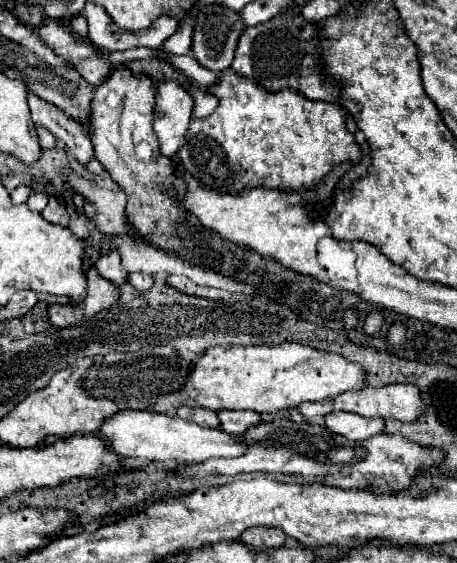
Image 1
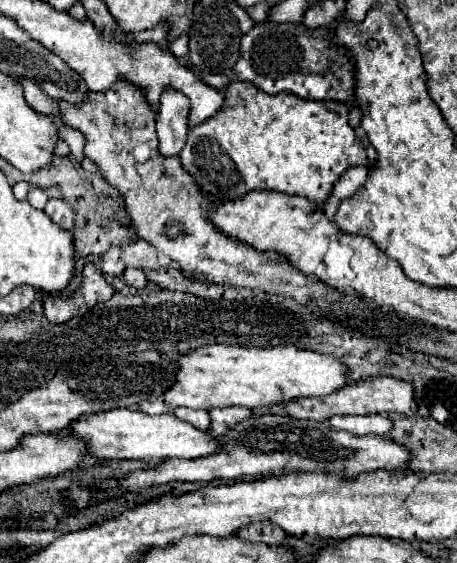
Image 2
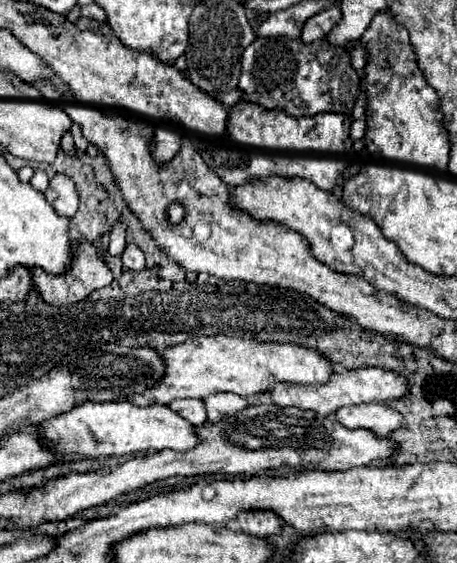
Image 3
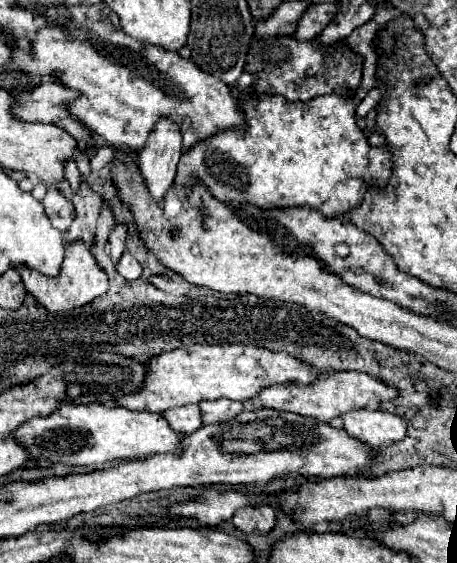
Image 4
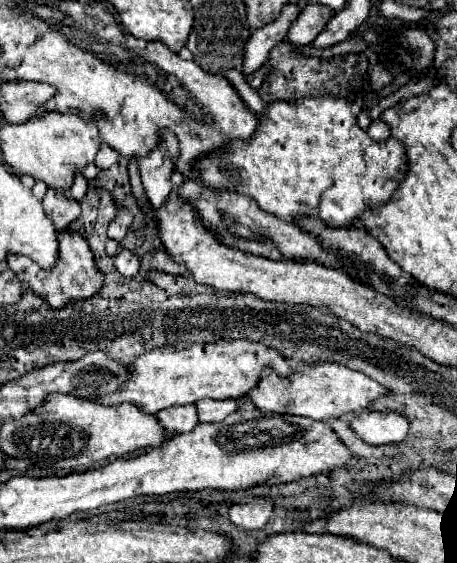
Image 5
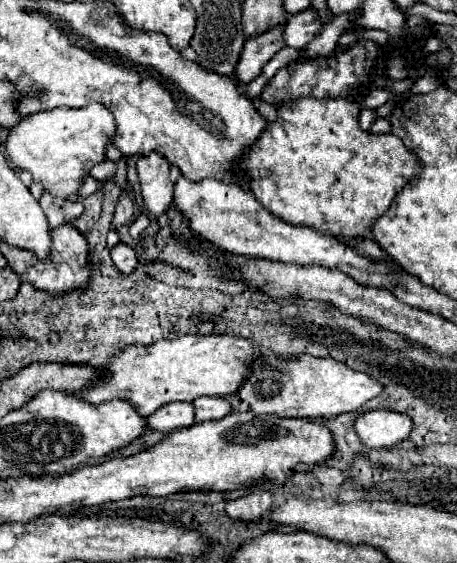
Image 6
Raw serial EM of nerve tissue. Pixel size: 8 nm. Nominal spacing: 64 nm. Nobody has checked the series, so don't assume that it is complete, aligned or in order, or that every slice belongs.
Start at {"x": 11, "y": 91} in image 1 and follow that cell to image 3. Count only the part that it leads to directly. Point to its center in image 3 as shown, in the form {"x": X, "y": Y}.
{"x": 24, "y": 123}

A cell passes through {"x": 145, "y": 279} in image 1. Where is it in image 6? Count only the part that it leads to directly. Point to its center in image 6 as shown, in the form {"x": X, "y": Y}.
{"x": 124, "y": 258}

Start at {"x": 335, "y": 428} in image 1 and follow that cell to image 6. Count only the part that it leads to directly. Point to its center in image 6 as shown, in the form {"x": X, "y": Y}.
{"x": 380, "y": 429}

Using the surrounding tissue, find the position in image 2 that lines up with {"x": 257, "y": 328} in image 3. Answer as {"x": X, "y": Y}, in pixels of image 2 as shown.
{"x": 256, "y": 337}

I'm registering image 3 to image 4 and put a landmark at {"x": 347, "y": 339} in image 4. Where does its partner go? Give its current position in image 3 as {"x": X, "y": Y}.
{"x": 348, "y": 331}

